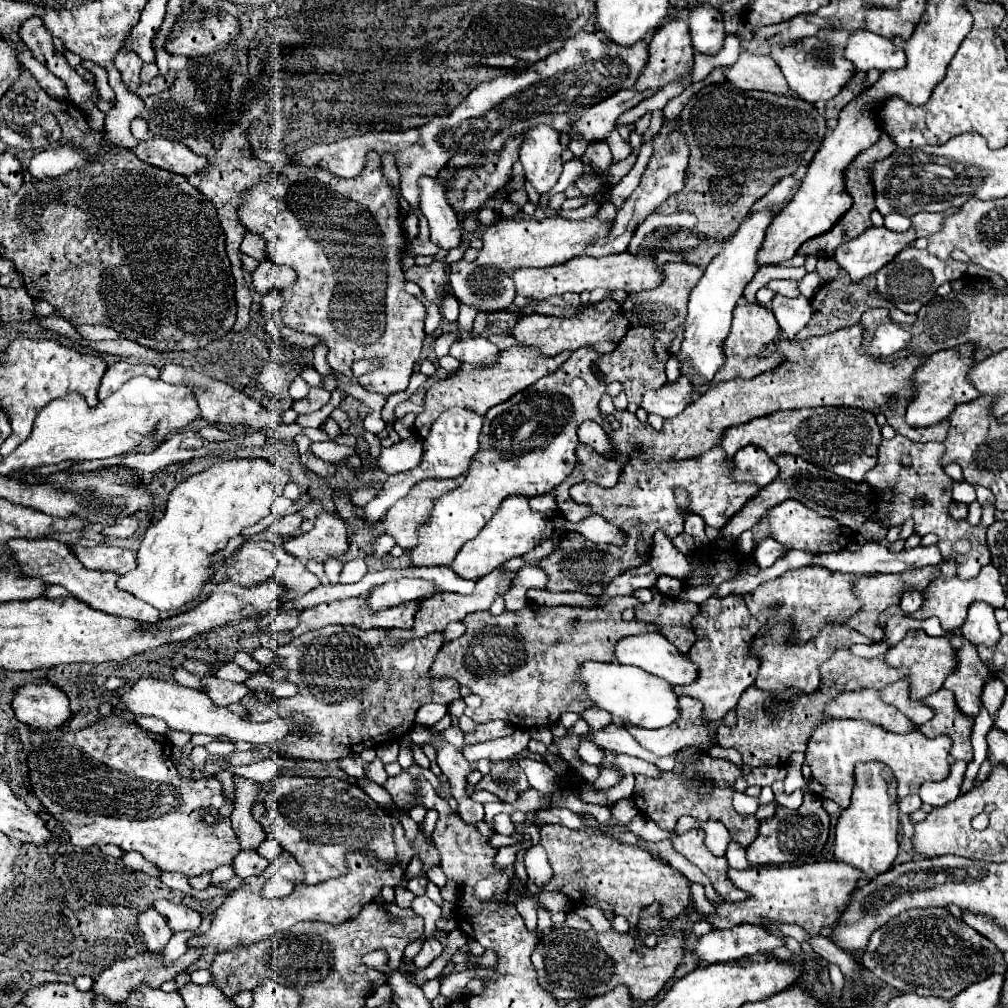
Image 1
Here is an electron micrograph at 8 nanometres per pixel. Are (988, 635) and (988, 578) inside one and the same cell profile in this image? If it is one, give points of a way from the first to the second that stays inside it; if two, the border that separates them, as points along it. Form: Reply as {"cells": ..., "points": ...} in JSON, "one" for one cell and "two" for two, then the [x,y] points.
{"cells":"two","points":[[960,633],[960,628],[966,622],[969,607],[974,602],[987,602],[995,609]]}

